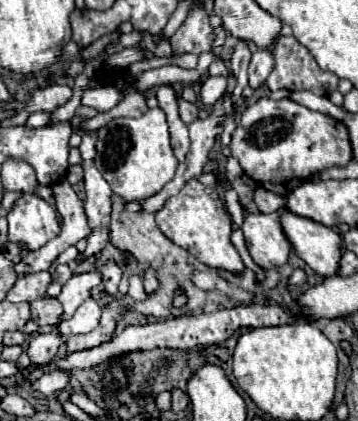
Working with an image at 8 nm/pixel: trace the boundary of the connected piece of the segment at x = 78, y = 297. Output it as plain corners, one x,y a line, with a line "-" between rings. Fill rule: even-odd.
91,261
83,263
77,273
63,285
61,295
57,297
57,301
63,307
61,319
71,319
75,309
87,299
91,297
93,291
101,289
101,275
97,275
97,269
93,267

